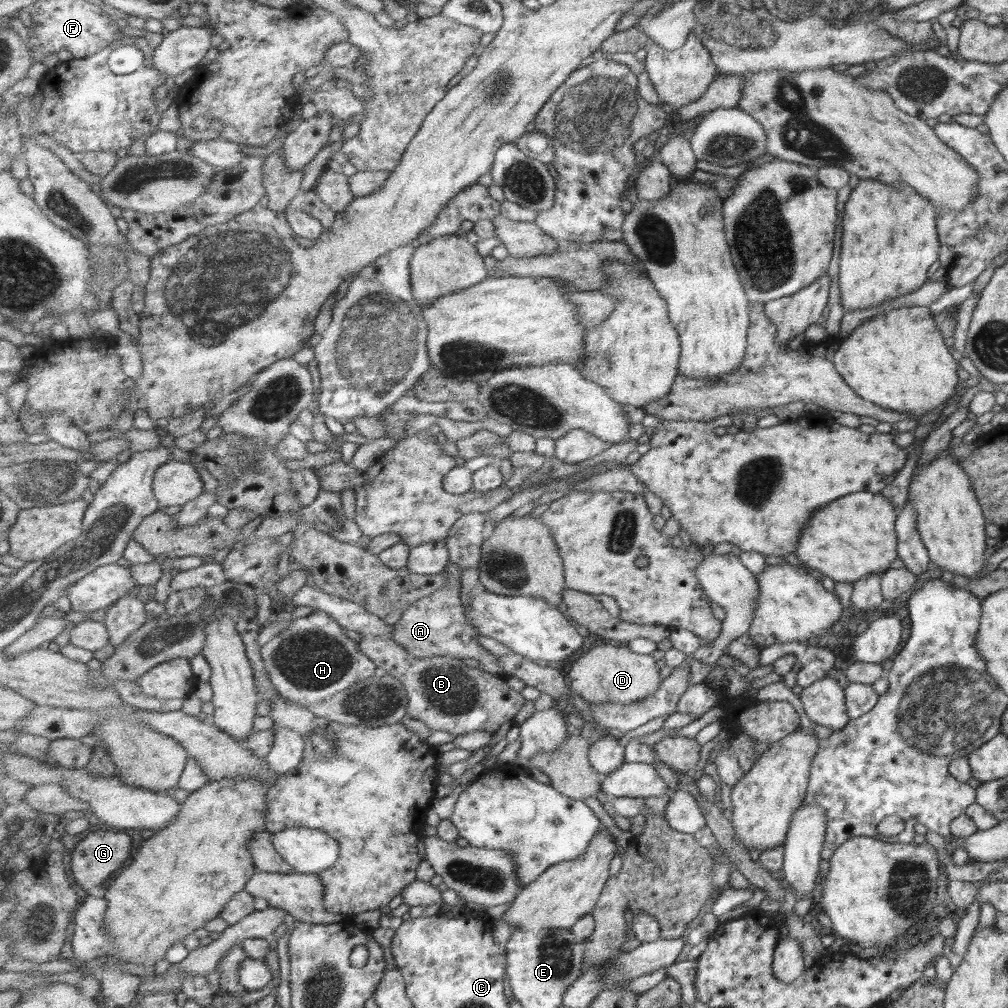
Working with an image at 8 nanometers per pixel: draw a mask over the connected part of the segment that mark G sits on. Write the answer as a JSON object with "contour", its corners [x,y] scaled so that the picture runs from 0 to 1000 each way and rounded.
{"contour":[[[108,822],[91,824],[82,833],[79,833],[70,846],[69,861],[71,862],[73,875],[78,877],[84,885],[90,883],[91,879],[104,879],[104,875],[126,857],[131,851],[130,839],[132,833],[126,825],[109,824]]]}

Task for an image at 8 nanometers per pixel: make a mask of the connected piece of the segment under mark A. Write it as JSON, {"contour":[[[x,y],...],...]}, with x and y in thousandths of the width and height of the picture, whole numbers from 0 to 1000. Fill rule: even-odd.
{"contour":[[[446,556],[444,563],[438,568],[444,571],[444,580],[432,586],[427,592],[420,592],[411,601],[407,601],[400,609],[398,616],[390,621],[388,634],[398,639],[406,649],[416,653],[445,651],[455,655],[471,654],[475,656],[478,665],[501,671],[495,652],[481,645],[473,637],[472,631],[477,631],[477,628],[473,622],[469,621],[467,614],[463,612],[462,603],[457,599],[455,587],[457,587],[458,564]]]}

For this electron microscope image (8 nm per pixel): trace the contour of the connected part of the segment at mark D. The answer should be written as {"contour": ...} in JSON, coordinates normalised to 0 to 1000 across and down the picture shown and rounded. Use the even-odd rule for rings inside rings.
{"contour":[[[599,638],[588,642],[570,655],[563,669],[563,674],[566,685],[582,698],[613,696],[627,699],[638,693],[645,693],[656,685],[660,674],[656,673],[656,665],[650,658],[648,651],[633,649],[623,642]]]}

